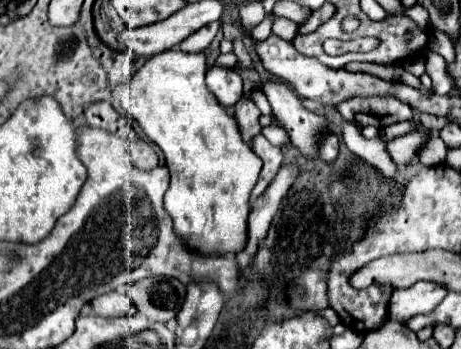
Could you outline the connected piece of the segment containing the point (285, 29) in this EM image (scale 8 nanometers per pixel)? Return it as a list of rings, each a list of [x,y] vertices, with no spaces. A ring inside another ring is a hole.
[[[275,18],[273,34],[281,36],[287,42],[293,42],[293,38],[299,34],[299,24],[295,24],[295,22],[287,20],[287,18]]]

